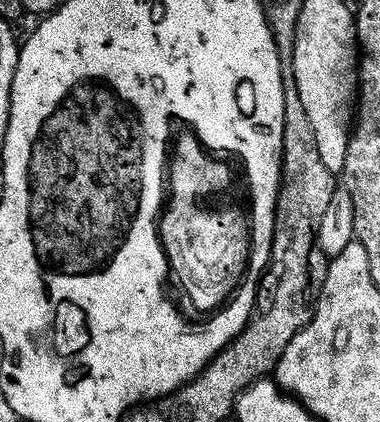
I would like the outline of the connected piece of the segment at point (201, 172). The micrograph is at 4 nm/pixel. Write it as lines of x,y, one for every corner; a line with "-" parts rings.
185,132
178,137
176,134
171,141
171,152
167,157
167,200
157,222
157,232
161,245
165,248
172,276
177,276
182,287
189,289
189,301
201,315
209,315
228,302
234,289
246,276
251,252
251,225
246,214
241,214
237,209
204,209
200,205
200,201
205,201
216,193
227,192
233,185
233,173
227,162
220,161
225,159
214,155
202,145
196,133

